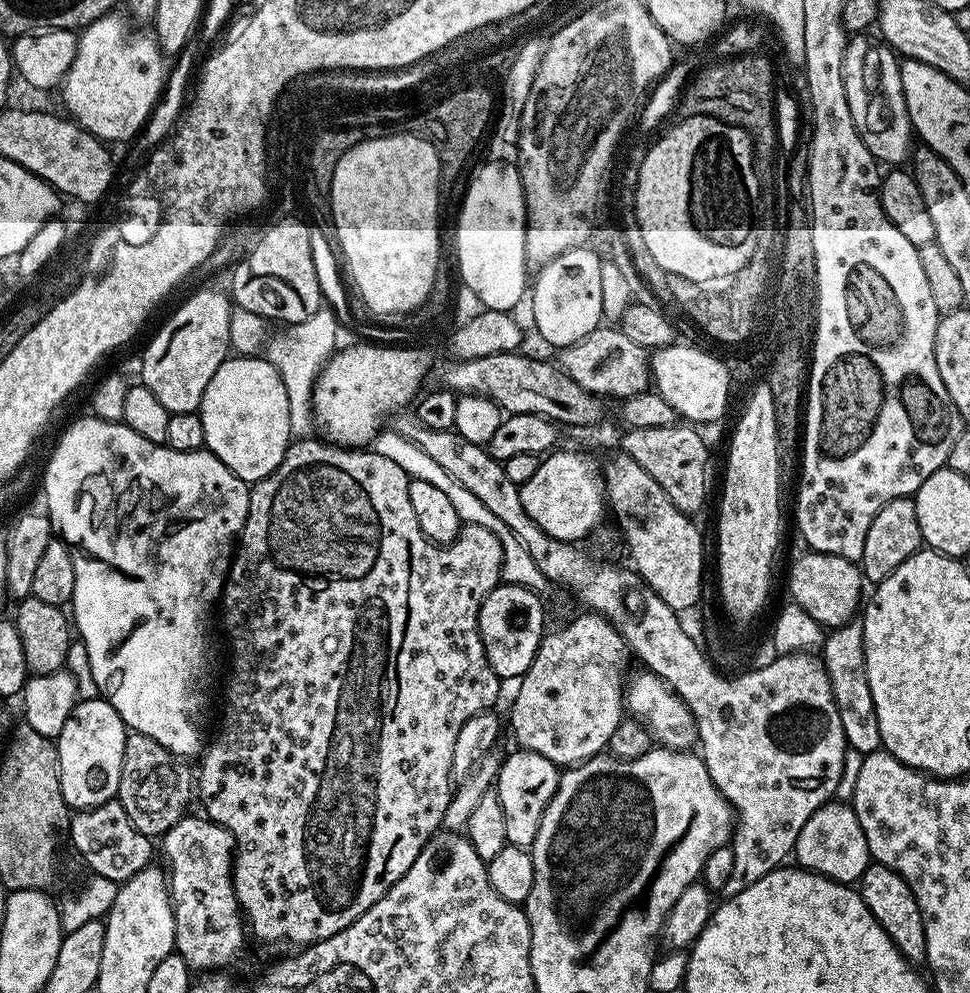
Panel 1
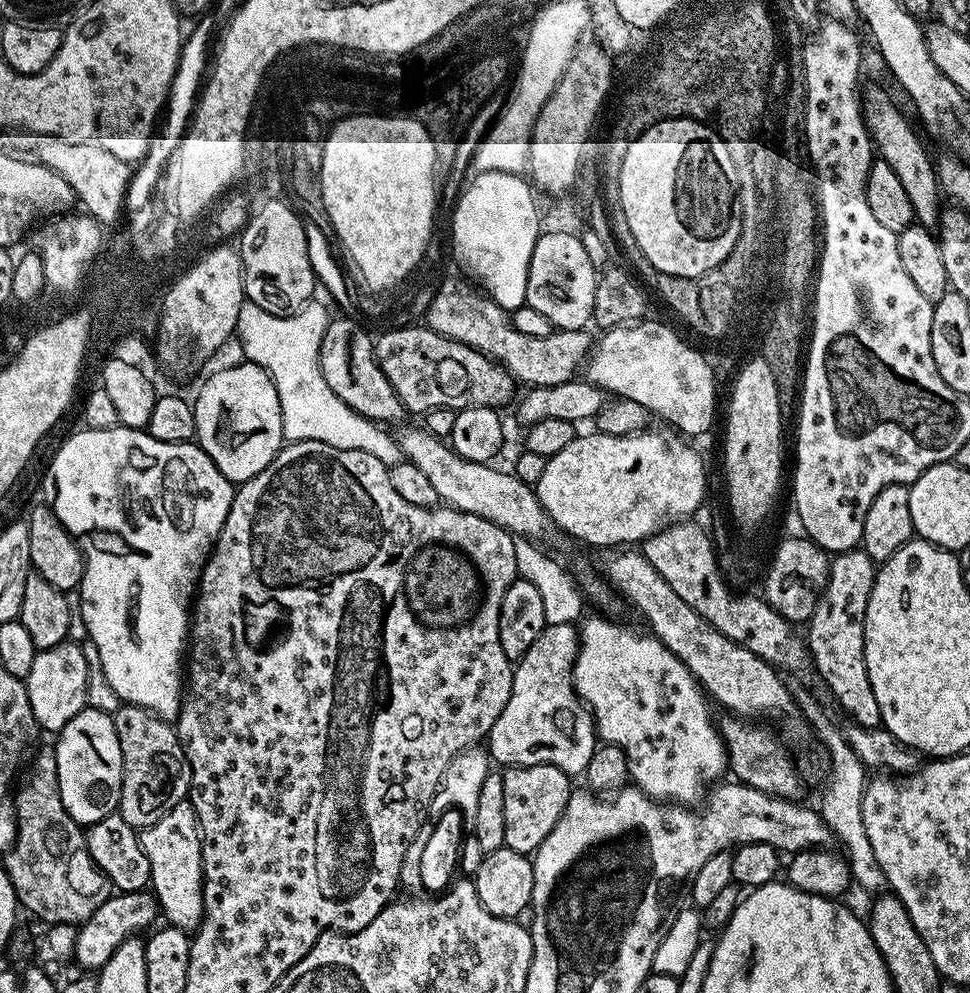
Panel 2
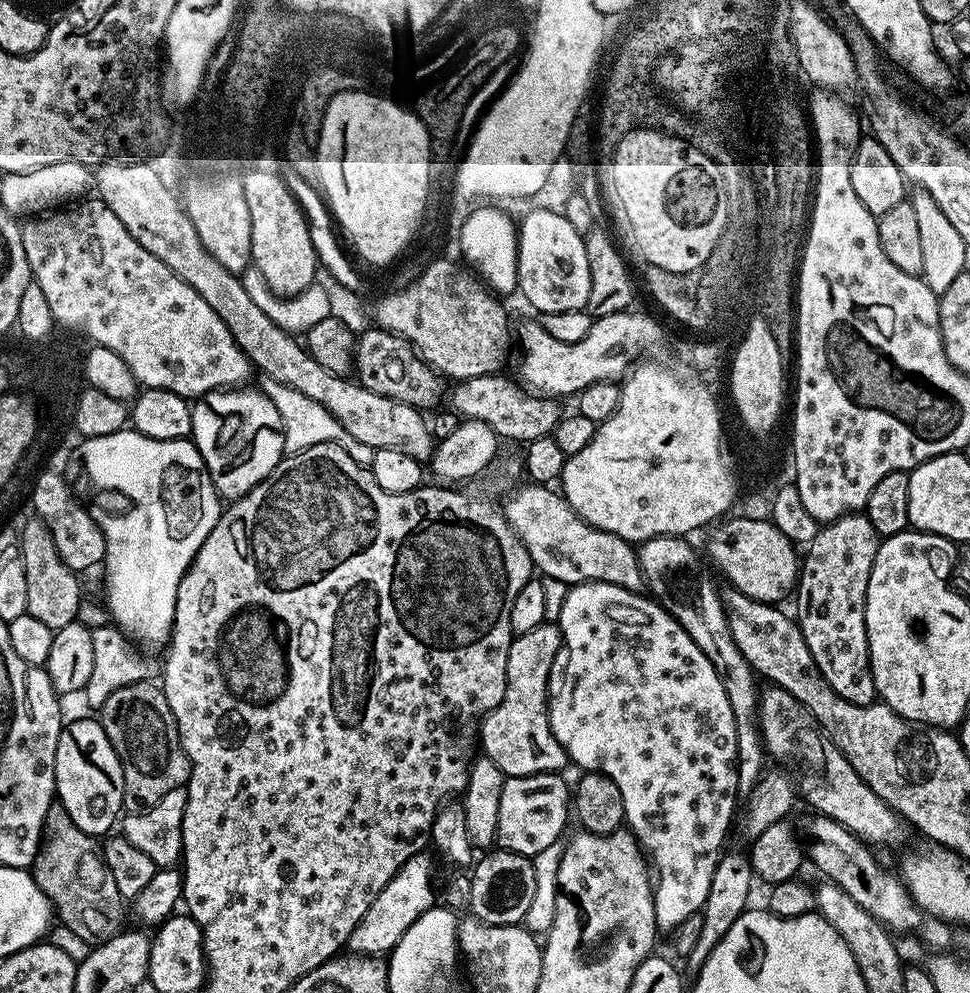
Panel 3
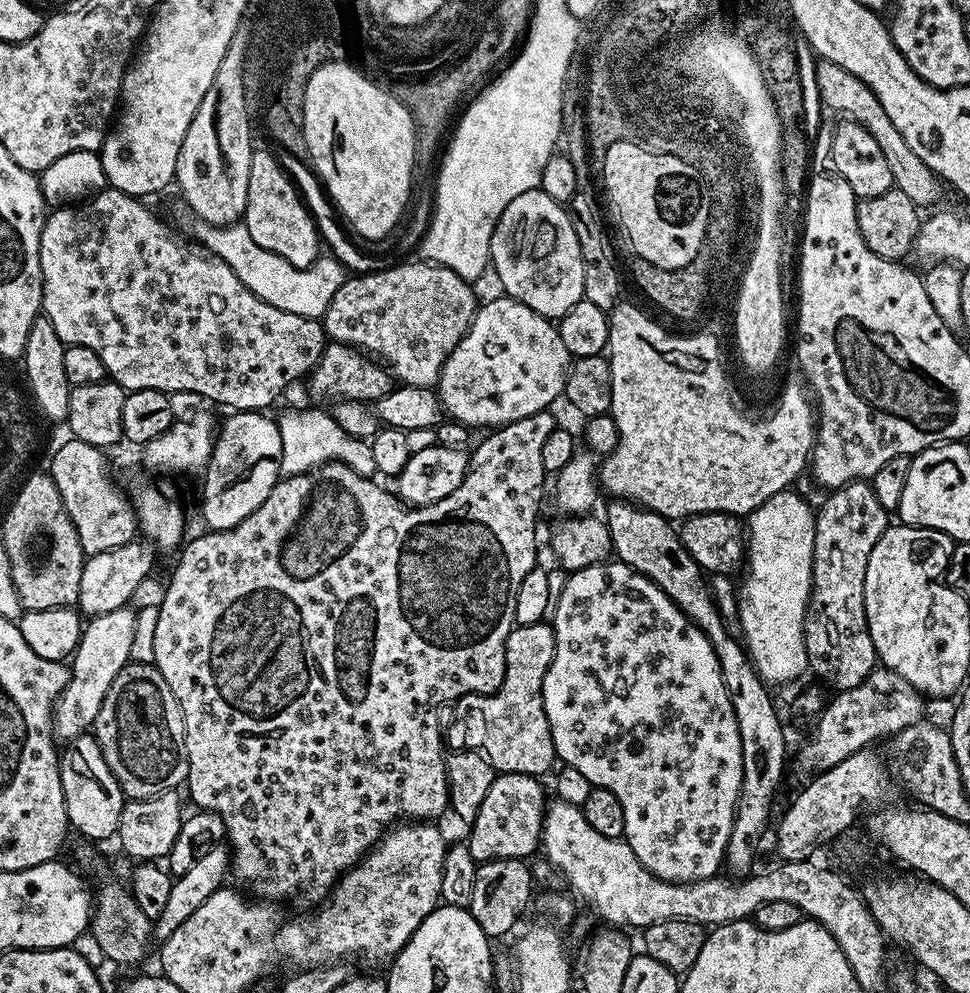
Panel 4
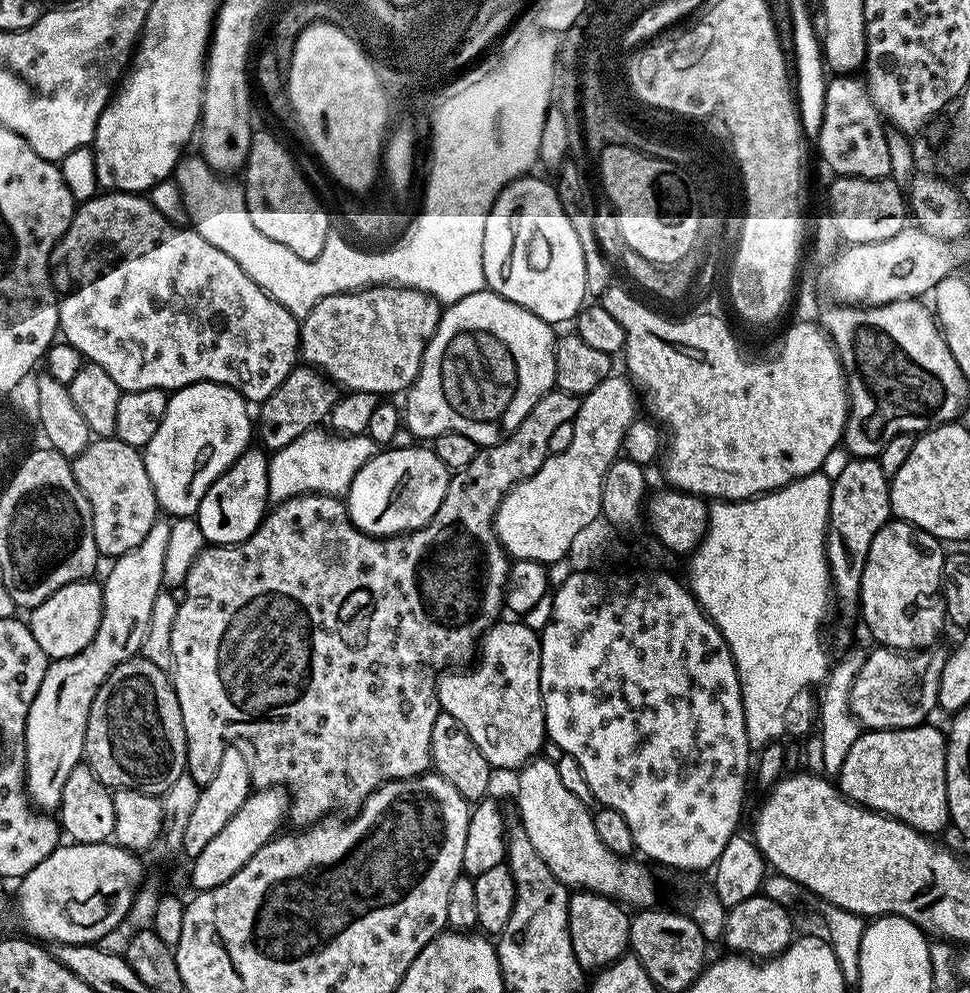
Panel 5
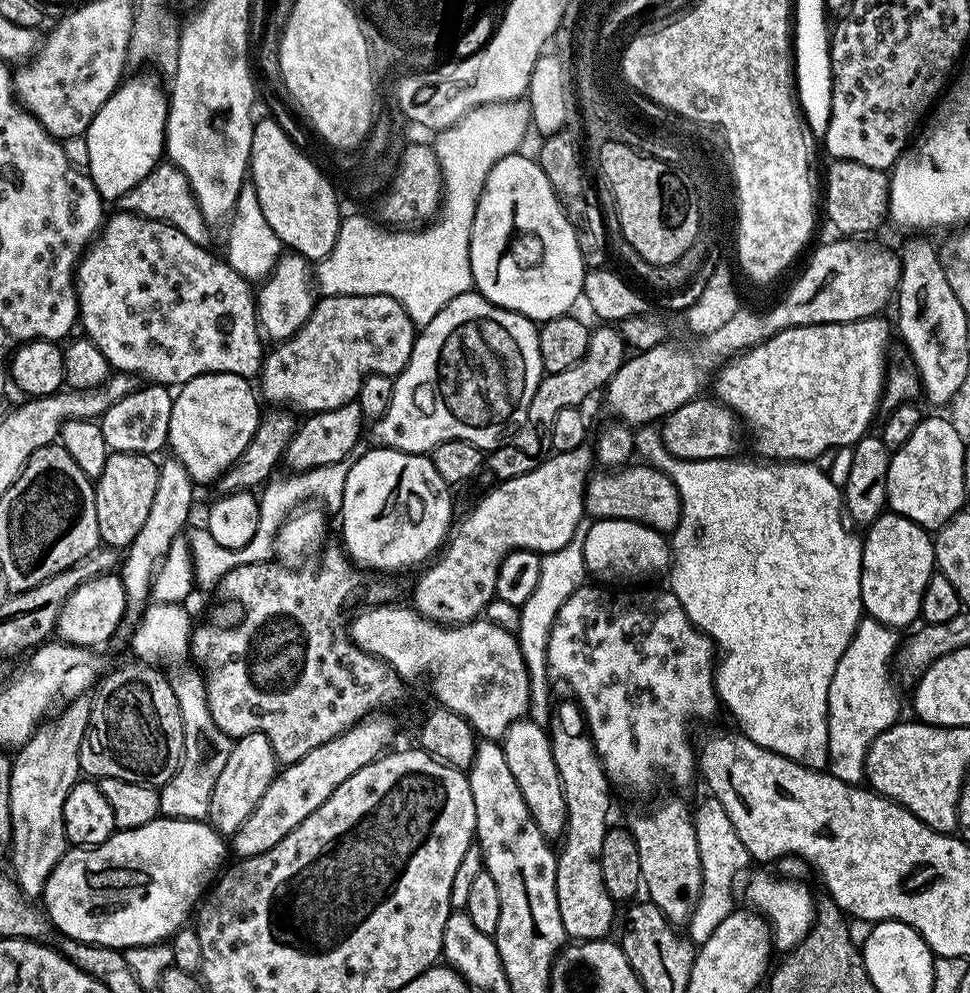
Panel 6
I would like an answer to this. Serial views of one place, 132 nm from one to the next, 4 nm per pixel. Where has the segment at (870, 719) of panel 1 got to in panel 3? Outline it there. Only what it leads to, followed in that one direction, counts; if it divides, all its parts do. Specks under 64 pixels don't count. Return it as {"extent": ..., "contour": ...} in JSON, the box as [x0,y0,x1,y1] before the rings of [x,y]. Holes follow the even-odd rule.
{"extent":[794,512,882,706],"contour":[[[851,512],[849,516],[838,518],[834,522],[823,525],[817,536],[806,545],[802,556],[798,591],[794,600],[800,611],[798,623],[802,630],[802,638],[806,638],[806,646],[810,646],[810,654],[814,654],[814,662],[818,670],[834,686],[834,690],[846,702],[854,702],[854,706],[866,706],[877,703],[876,687],[872,677],[872,667],[868,657],[868,635],[866,634],[866,586],[870,582],[870,570],[874,566],[874,558],[880,549],[882,537],[876,533],[870,518],[860,512]]]}

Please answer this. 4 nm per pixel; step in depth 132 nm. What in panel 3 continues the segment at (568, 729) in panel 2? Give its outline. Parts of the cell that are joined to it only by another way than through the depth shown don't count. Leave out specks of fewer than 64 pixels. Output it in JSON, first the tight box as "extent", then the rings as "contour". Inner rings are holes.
{"extent":[479,622,569,777],"contour":[[[545,622],[538,625],[534,630],[526,634],[516,636],[510,646],[508,655],[508,685],[502,702],[494,710],[490,710],[487,716],[479,721],[480,744],[483,755],[491,756],[492,761],[504,771],[505,777],[509,776],[533,776],[539,772],[559,773],[563,764],[569,763],[568,753],[554,738],[548,721],[548,702],[550,699],[550,688],[548,692],[548,679],[552,676],[552,667],[557,667],[558,657],[562,652],[562,641],[560,638],[560,626],[556,622]],[[539,744],[544,744],[544,756],[528,756]]]}

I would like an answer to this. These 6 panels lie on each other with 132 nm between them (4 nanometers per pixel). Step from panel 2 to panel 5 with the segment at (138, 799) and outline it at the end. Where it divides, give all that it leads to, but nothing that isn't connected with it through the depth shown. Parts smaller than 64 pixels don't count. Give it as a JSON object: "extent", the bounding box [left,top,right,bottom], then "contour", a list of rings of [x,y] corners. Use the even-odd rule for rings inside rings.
{"extent":[84,658,188,797],"contour":[[[133,658],[119,664],[108,675],[90,706],[84,739],[84,760],[110,790],[129,788],[142,794],[163,797],[174,782],[184,775],[188,767],[186,730],[182,726],[182,710],[167,671],[143,658]]]}

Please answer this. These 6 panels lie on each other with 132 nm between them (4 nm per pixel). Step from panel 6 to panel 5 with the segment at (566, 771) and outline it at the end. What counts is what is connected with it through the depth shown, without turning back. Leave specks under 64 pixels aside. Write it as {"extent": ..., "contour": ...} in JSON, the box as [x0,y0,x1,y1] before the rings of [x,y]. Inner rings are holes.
{"extent":[568,890,632,970],"contour":[[[576,890],[568,898],[568,933],[574,958],[581,969],[599,970],[619,960],[629,951],[632,916],[625,905],[597,892]]]}

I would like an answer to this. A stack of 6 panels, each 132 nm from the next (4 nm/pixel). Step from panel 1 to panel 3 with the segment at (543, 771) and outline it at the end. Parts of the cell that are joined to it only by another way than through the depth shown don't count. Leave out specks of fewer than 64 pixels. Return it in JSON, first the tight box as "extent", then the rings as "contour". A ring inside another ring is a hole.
{"extent":[496,772,570,858],"contour":[[[539,772],[533,776],[509,776],[502,786],[502,802],[498,806],[498,834],[496,844],[505,852],[536,858],[539,852],[552,848],[556,839],[570,824],[570,788],[564,785],[563,775],[554,772]]]}

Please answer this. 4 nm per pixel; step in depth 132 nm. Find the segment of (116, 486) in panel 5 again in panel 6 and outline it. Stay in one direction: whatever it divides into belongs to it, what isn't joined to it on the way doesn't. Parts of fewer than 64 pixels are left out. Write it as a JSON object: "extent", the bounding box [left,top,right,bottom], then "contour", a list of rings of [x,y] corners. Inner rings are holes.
{"extent":[95,452,160,550],"contour":[[[112,452],[106,458],[106,466],[95,481],[96,509],[98,510],[98,534],[101,541],[113,550],[127,549],[128,545],[138,538],[138,530],[146,522],[146,514],[150,514],[150,505],[154,503],[154,490],[158,490],[158,474],[160,469],[157,461],[151,456],[139,456],[129,452]]]}

